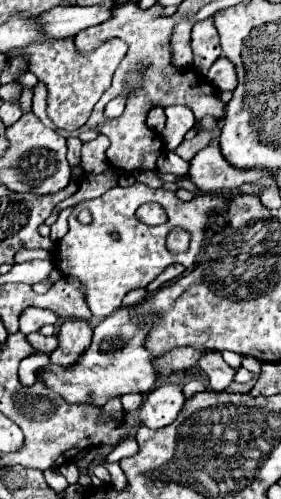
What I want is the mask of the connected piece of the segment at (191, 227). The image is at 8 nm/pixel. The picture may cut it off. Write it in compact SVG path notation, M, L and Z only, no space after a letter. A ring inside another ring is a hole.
M140 182L126 188L110 188L104 196L88 200L84 204L84 208L88 208L94 216L94 222L90 226L82 226L76 220L76 212L70 214L70 230L56 244L56 254L52 254L52 260L66 278L80 278L84 282L84 288L88 292L88 308L94 316L106 318L120 308L128 292L146 288L168 266L182 264L184 268L192 268L204 244L206 222L214 212L226 208L228 196L232 194L198 194L192 202L182 202L170 190L152 190ZM146 202L158 202L166 210L168 222L162 226L148 226L140 222L136 218L136 210ZM172 228L184 228L190 232L190 248L186 252L172 254L166 248L166 236ZM110 232L118 232L120 240L112 240Z

